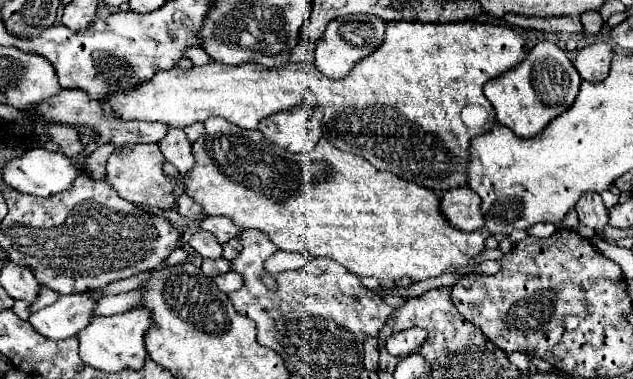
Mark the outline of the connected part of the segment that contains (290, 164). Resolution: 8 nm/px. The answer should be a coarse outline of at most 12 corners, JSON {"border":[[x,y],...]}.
{"border":[[211,118],[205,214],[379,280],[471,266],[491,236],[321,138]]}

